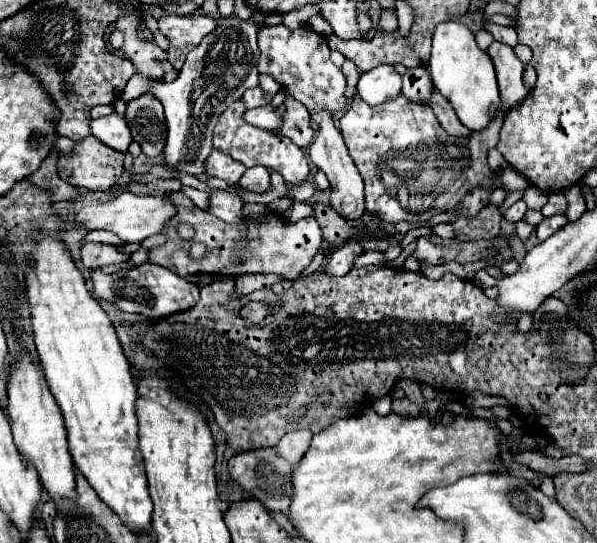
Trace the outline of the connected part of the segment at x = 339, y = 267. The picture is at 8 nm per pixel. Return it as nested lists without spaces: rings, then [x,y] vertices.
[[[357,242],[343,244],[341,248],[335,248],[333,254],[327,258],[327,264],[323,266],[323,272],[327,276],[345,276],[353,268],[353,260],[361,254],[361,246]]]

